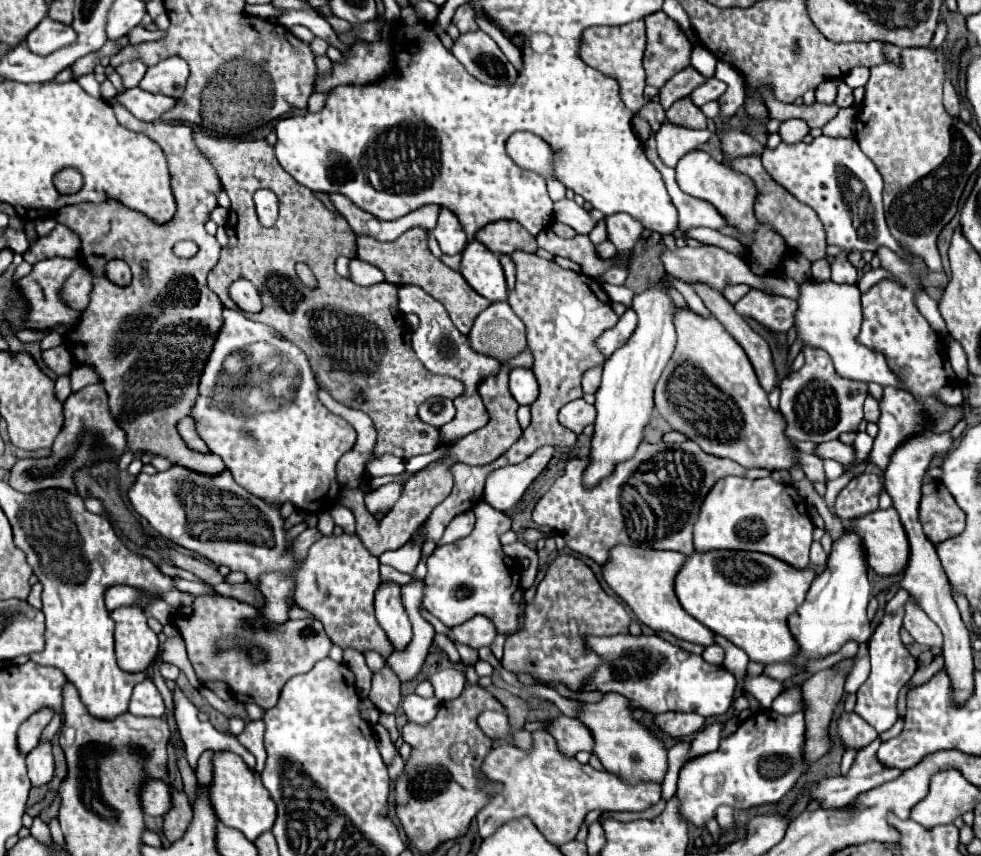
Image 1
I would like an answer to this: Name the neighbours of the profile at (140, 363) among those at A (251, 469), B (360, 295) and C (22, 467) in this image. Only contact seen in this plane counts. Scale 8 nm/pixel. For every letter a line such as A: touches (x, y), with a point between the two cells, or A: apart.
A: touches (207, 361)
B: touches (209, 160)
C: touches (113, 415)

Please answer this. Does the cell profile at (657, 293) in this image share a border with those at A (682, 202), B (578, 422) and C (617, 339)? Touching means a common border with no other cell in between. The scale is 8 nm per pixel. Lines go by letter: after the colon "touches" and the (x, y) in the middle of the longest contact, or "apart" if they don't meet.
A: apart
B: touches (596, 413)
C: touches (631, 333)

